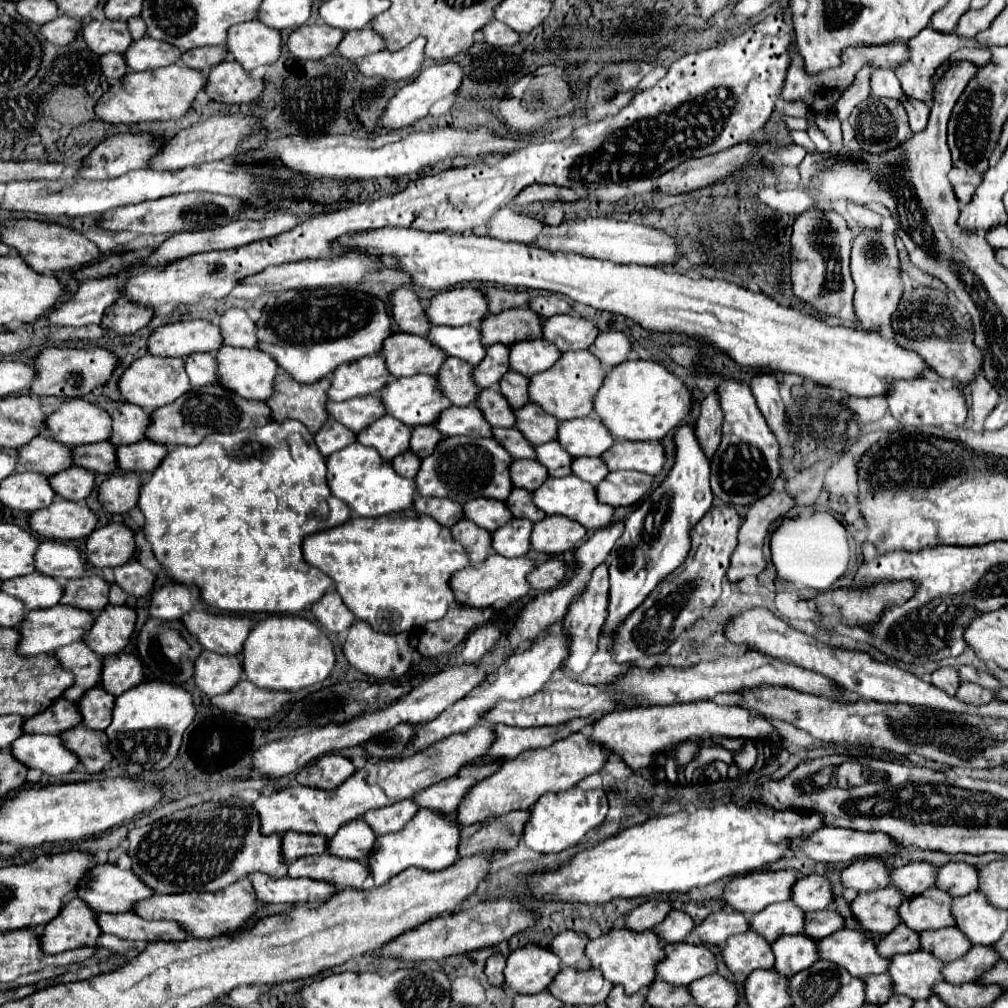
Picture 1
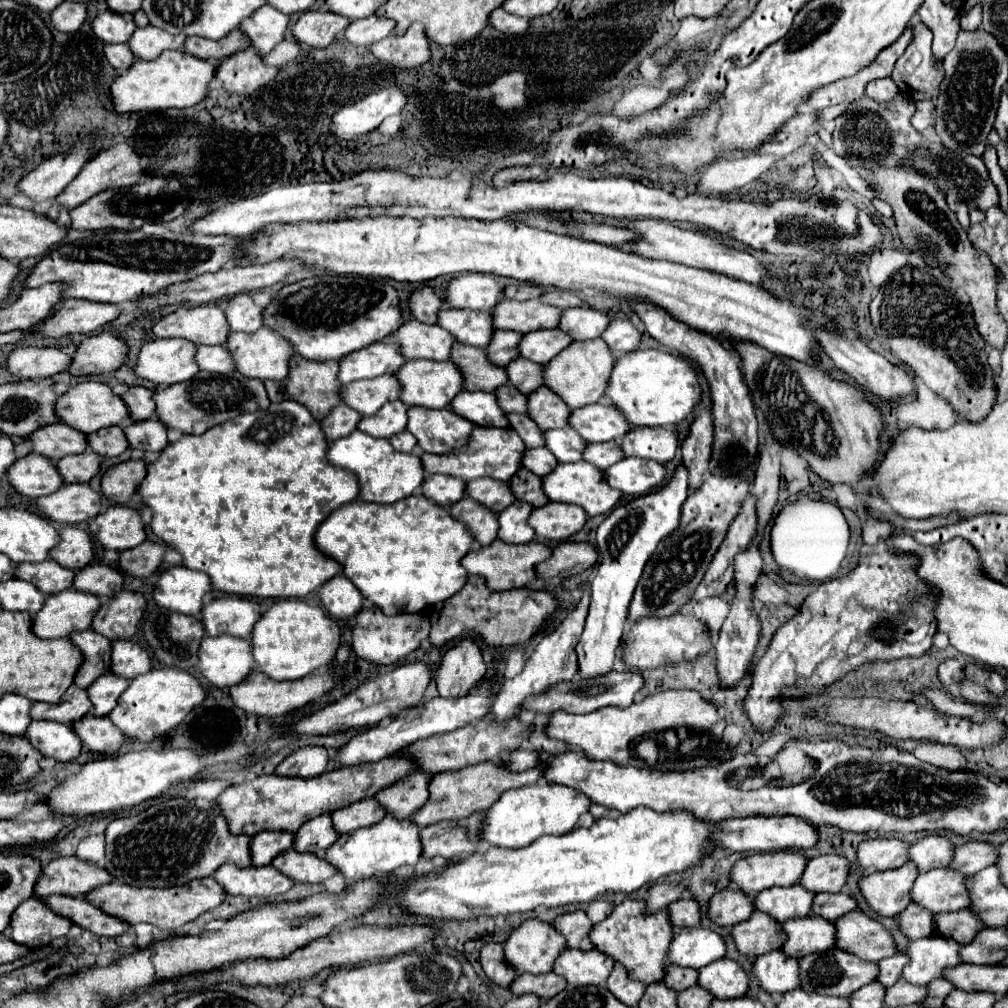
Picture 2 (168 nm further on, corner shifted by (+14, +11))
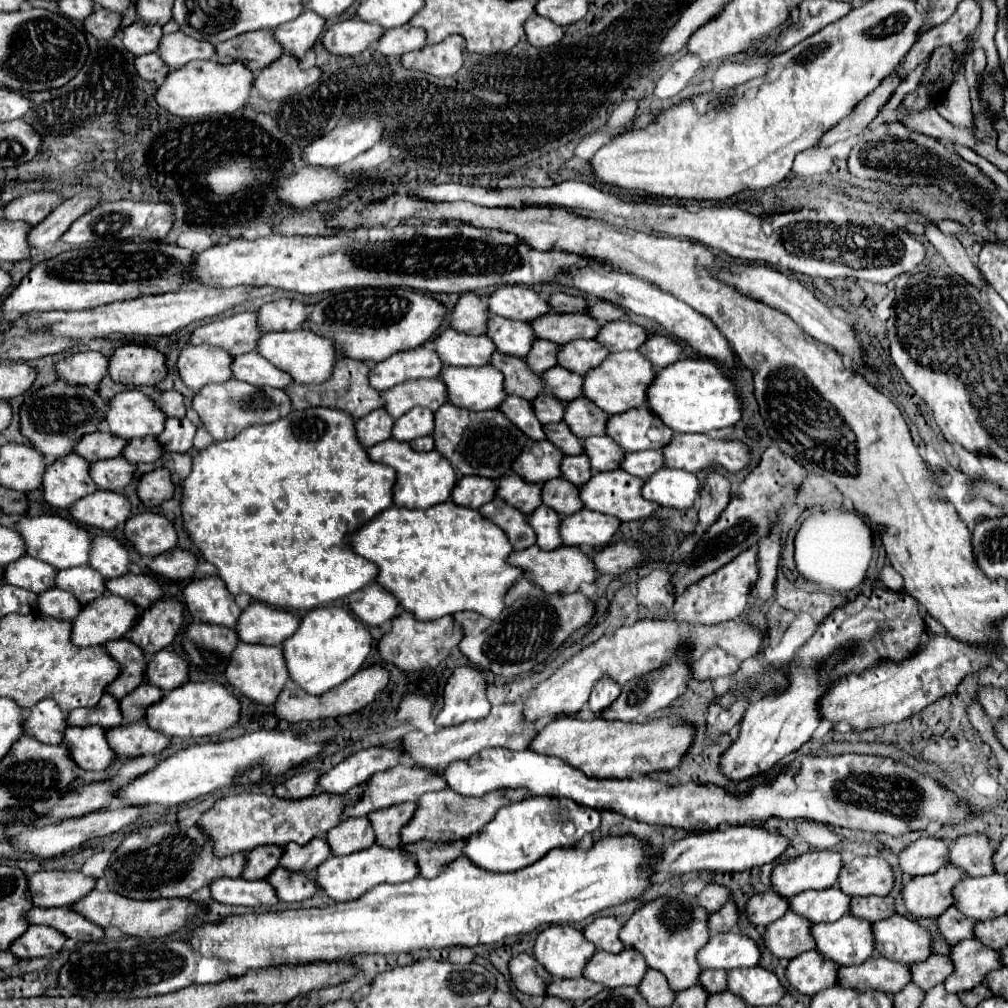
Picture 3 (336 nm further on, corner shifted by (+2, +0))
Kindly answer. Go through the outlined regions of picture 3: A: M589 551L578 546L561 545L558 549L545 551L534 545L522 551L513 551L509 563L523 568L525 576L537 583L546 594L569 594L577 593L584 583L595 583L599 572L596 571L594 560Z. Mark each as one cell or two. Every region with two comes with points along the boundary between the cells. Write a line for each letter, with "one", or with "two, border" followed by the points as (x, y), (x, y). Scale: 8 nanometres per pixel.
A: one

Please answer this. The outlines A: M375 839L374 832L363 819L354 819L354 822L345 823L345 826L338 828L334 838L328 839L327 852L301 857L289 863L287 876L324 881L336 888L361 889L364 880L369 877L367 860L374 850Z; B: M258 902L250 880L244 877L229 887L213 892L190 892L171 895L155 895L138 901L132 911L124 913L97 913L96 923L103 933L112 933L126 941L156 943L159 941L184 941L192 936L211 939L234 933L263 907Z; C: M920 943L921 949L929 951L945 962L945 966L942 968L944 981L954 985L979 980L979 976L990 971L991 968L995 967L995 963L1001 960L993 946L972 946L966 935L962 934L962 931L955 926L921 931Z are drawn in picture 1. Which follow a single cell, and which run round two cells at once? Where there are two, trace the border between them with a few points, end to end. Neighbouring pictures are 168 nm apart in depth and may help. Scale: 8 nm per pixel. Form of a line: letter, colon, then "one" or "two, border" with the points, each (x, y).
A: two, border (327, 852), (336, 857), (352, 858), (366, 864)
B: two, border (131, 911), (147, 919), (174, 921), (189, 935)
C: two, border (973, 946), (961, 957), (945, 963)

